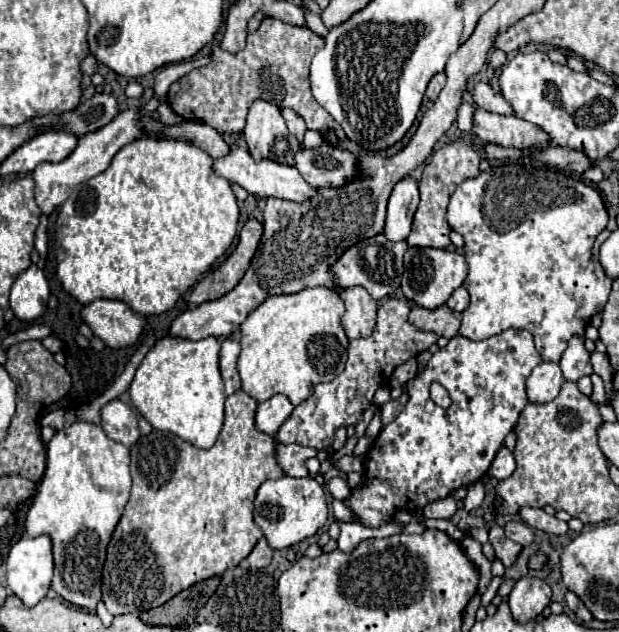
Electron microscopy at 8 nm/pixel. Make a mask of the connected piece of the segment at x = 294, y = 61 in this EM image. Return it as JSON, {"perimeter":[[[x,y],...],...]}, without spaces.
{"perimeter":[[[264,18],[260,28],[254,34],[248,34],[248,44],[242,52],[230,54],[230,52],[220,50],[220,46],[216,46],[216,48],[212,48],[212,62],[208,66],[192,70],[186,76],[182,76],[180,80],[176,80],[168,90],[168,104],[178,116],[182,116],[186,120],[204,122],[204,124],[212,126],[214,130],[218,130],[220,134],[238,134],[246,126],[246,114],[248,114],[248,108],[252,106],[252,102],[266,100],[266,102],[276,104],[278,108],[292,108],[296,114],[300,114],[304,118],[304,122],[310,130],[320,132],[328,144],[340,146],[340,142],[346,140],[346,134],[344,134],[342,126],[314,100],[314,96],[310,92],[310,82],[308,82],[310,60],[322,46],[324,46],[324,38],[304,26],[292,26],[278,18]]]}

